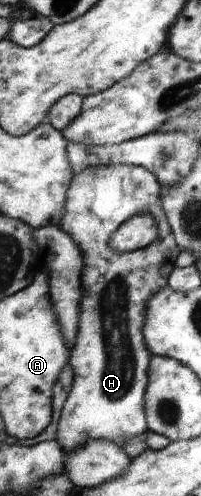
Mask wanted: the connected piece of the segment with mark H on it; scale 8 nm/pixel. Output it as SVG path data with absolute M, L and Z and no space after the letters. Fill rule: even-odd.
M111 164L87 167L73 176L66 193L65 213L60 228L72 236L73 241L84 250L88 268L84 271L84 299L81 301L80 325L77 329L75 344L71 347L69 364L73 373L73 387L63 404L57 428L57 441L67 456L73 449L85 445L93 439L111 441L121 446L131 437L139 437L147 432L147 411L145 410L145 388L148 387L149 363L152 353L145 343L145 313L148 312L149 299L168 285L169 274L176 266L180 256L180 246L173 237L161 207L161 184L154 173L134 165ZM149 213L158 219L157 239L145 249L119 253L109 247L113 233L129 217Z

